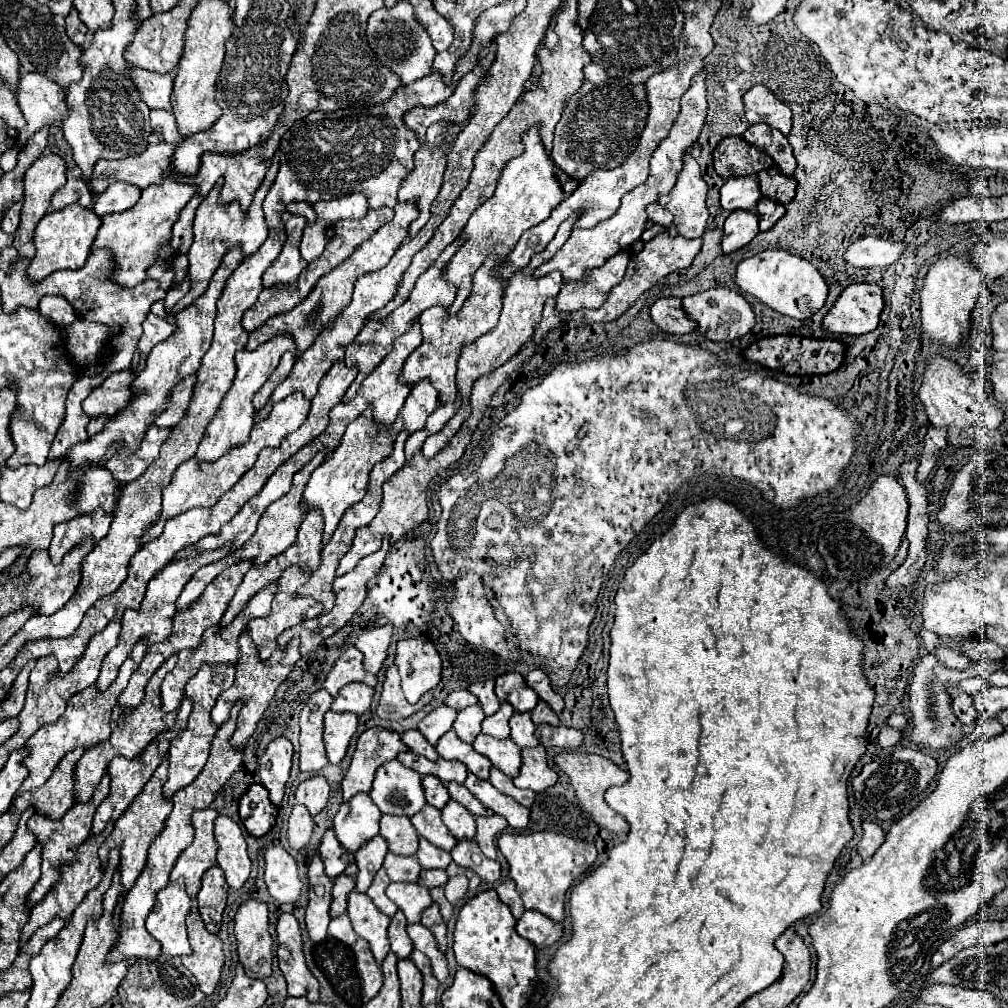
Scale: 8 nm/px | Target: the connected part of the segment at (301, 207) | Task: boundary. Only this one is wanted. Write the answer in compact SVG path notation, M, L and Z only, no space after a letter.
M290 202L286 208L292 212L292 214L302 214L308 222L314 222L318 216L314 214L314 208L310 208L312 204L310 202Z

